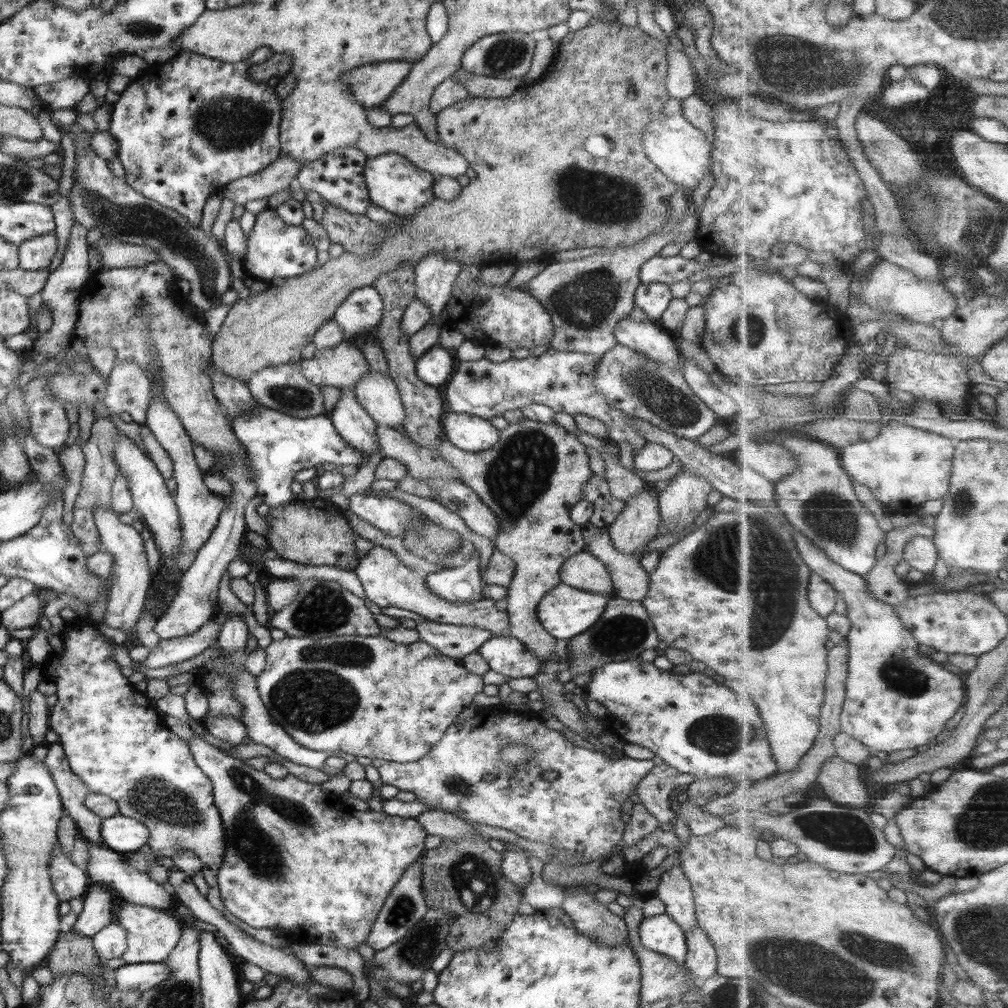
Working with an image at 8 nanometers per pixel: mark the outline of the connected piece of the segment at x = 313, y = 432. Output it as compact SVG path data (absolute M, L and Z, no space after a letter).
M259 404L243 416L232 418L231 425L253 470L257 496L261 496L269 507L298 500L290 485L299 470L313 466L319 468L323 464L354 465L360 468L368 461L368 456L363 456L341 438L327 415L294 417Z

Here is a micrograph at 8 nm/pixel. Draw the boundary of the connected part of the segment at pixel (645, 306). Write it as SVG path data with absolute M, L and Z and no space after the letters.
M661 282L642 283L634 293L635 306L641 308L646 316L655 322L669 307L669 302L672 299L673 294L669 285Z

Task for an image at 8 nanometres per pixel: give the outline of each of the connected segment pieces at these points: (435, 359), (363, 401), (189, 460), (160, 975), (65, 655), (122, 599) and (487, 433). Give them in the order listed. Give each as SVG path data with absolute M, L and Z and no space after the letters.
M434 345L415 360L417 376L425 384L439 388L452 378L456 369L453 351L442 345Z
M372 368L352 389L356 400L377 425L398 428L405 412L401 396L392 378Z
M152 399L147 408L144 424L150 428L156 440L169 452L173 460L173 479L177 484L177 490L175 490L173 497L183 528L183 544L181 544L181 552L177 555L196 553L208 540L211 530L216 526L220 513L227 504L220 494L210 491L204 485L204 474L200 471L192 452L194 444L182 426L181 420L167 404L163 403L163 400Z
M126 963L115 970L116 995L128 989L144 992L154 988L160 981L168 980L171 975L169 970L170 967L166 963Z
M77 617L72 623L71 621L67 623L65 626L68 626L71 630L68 633L61 632L61 634L68 634L67 637L62 639L63 652L61 654L51 652L46 661L40 664L40 667L44 670L44 680L51 680L57 686L55 695L58 696L59 699L58 703L51 706L50 709L50 715L48 716L49 730L56 732L58 736L60 736L58 742L63 746L63 751L67 756L72 772L75 772L80 777L80 780L83 780L88 785L88 788L92 792L113 798L113 800L118 803L120 814L132 817L133 819L139 820L142 824L145 824L150 831L148 846L152 851L160 854L159 856L172 858L176 850L186 848L197 854L203 867L214 869L215 871L220 869L222 862L224 862L224 825L222 824L218 808L214 806L211 780L196 764L194 757L191 755L189 744L179 736L176 736L176 734L170 732L170 730L162 724L161 716L155 709L155 703L142 691L136 689L133 684L130 683L128 677L122 675L120 666L114 660L114 643L111 640L105 635L102 635L98 631L98 628L92 626L88 620L84 620L83 618Z
M97 506L92 510L95 523L99 532L99 538L103 544L102 548L114 555L114 566L111 567L110 577L112 589L106 604L104 623L106 626L123 632L136 627L140 613L148 606L148 589L153 578L152 571L148 569L148 557L144 548L144 541L140 532L132 525L120 522L118 513L108 508Z
M449 410L441 423L448 441L466 452L488 450L500 438L500 431L479 416Z

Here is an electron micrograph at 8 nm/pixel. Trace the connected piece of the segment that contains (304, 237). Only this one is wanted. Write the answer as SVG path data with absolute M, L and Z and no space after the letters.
M266 208L256 214L252 233L247 238L246 256L242 266L246 275L271 283L299 277L314 269L318 250L302 225L286 224L275 209Z

